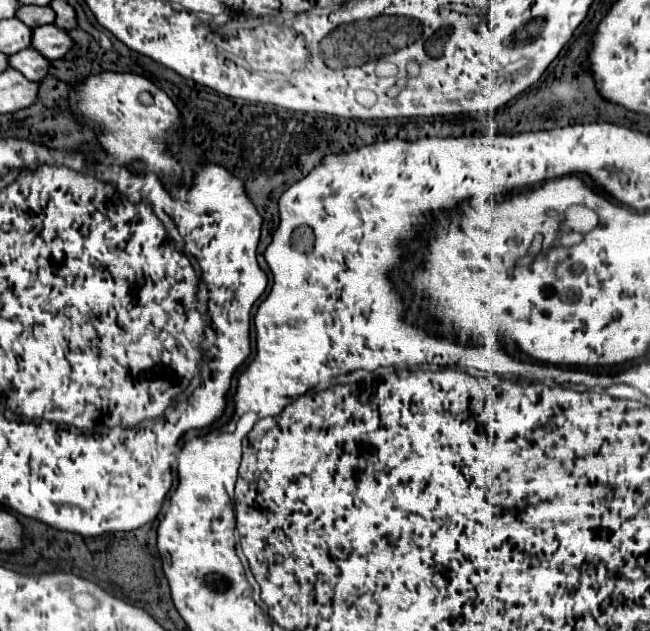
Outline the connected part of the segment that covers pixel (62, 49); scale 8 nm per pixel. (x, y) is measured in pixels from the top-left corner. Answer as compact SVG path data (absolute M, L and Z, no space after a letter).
M57 24L37 26L33 30L33 48L37 48L49 60L61 60L73 48L73 38Z

